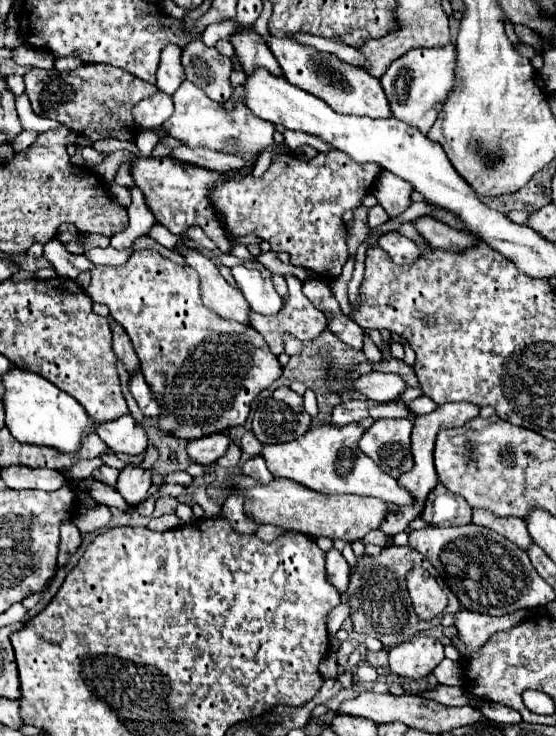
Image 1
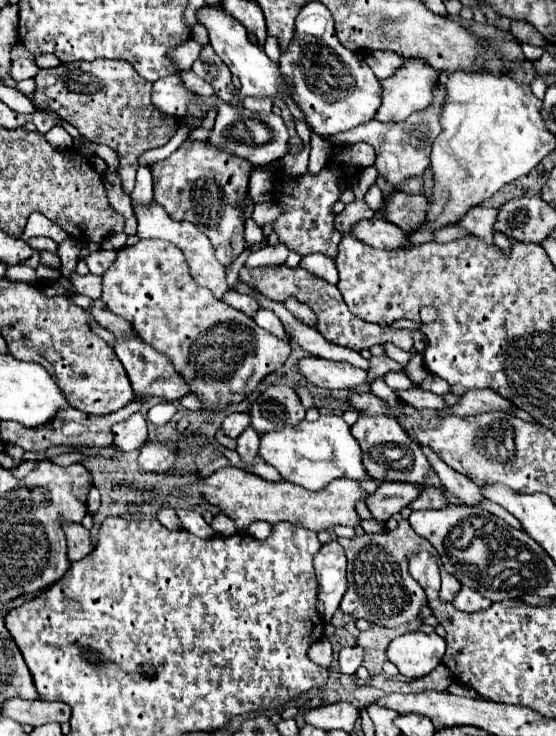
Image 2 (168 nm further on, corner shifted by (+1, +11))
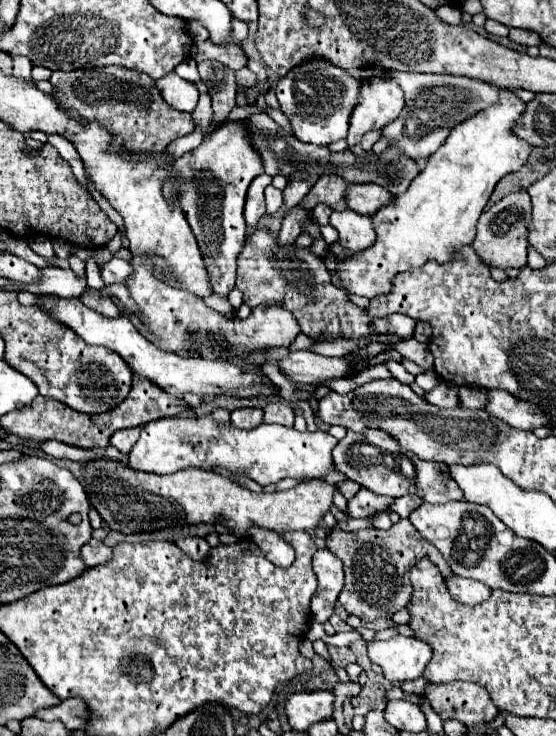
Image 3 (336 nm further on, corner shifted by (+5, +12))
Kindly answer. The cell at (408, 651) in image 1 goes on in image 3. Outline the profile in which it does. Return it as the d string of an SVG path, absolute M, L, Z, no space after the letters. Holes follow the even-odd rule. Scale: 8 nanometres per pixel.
M400 634L390 640L366 642L366 646L368 658L382 666L382 674L394 684L420 678L432 658L432 648L426 642Z

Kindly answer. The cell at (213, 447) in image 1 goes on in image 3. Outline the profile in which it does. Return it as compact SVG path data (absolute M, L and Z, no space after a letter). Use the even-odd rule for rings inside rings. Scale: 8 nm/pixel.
M238 408L230 416L230 424L234 428L240 428L240 430L254 428L254 426L262 424L262 414L264 412L260 408Z

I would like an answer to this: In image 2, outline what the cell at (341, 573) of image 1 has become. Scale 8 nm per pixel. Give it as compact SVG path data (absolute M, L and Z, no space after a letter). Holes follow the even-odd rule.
M330 541L316 553L314 569L320 585L316 609L322 619L330 623L342 601L342 595L346 593L346 555L338 541Z

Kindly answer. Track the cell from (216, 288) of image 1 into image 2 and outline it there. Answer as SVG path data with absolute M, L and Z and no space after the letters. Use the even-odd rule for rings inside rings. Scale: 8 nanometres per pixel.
M156 201L148 203L148 205L134 205L134 215L136 215L136 221L138 221L138 237L144 239L144 237L156 237L156 239L166 239L170 243L174 243L182 253L184 253L184 259L190 267L190 273L194 277L194 281L202 287L208 287L216 299L220 299L230 287L226 283L226 271L224 267L220 265L220 261L216 259L214 255L214 249L212 249L212 243L208 241L206 235L202 235L198 231L196 225L188 223L188 221L174 221L164 209L162 205L158 205Z

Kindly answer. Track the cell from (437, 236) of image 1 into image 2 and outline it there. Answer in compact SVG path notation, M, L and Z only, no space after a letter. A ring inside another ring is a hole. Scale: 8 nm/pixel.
M394 191L382 201L384 219L398 225L404 231L414 231L426 221L428 201L424 195L408 195L404 191Z

